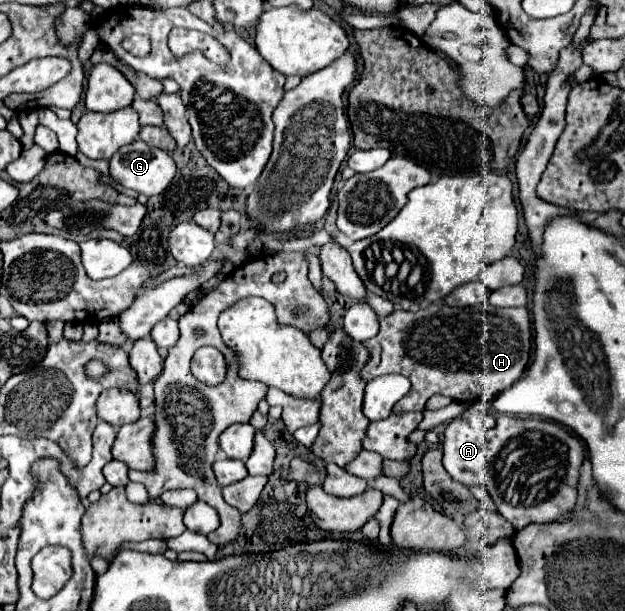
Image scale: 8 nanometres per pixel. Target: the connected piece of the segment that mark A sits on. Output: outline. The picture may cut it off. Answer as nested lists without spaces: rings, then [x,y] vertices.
[[[499,416],[497,426],[491,430],[477,430],[465,418],[455,418],[445,428],[443,440],[443,466],[453,480],[467,486],[483,486],[493,498],[499,514],[507,518],[517,530],[527,524],[551,524],[573,518],[577,506],[579,468],[587,456],[587,446],[565,426],[543,418],[517,418]]]

